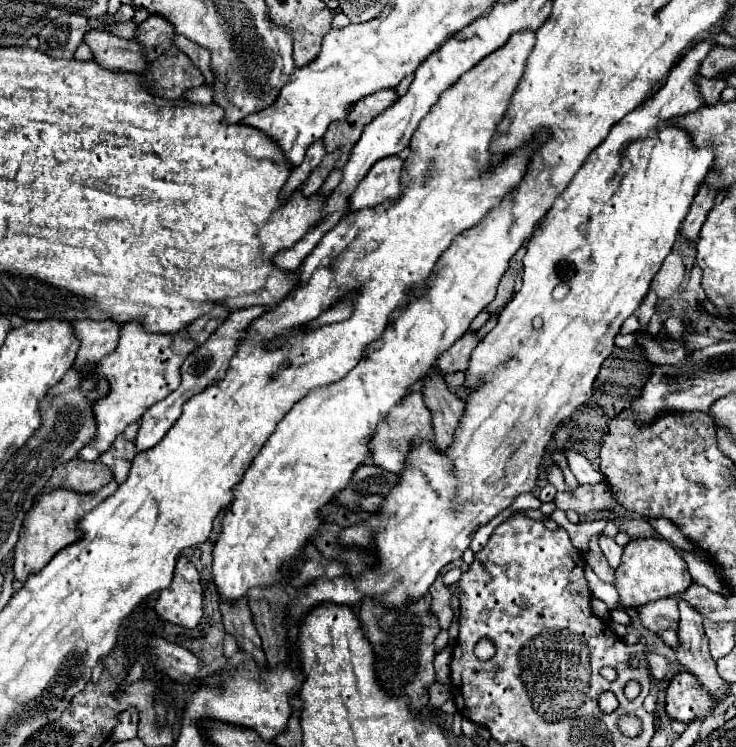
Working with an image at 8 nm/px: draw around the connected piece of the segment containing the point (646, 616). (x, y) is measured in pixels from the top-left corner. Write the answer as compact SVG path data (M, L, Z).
M666 597L660 599L656 603L646 603L644 607L638 609L640 615L640 623L654 633L666 631L666 629L674 629L678 631L678 605L676 605L676 597Z

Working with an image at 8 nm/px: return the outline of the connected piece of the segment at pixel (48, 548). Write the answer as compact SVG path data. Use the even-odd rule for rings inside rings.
M112 479L106 487L98 489L95 493L88 493L88 495L80 495L69 489L56 489L48 495L40 495L24 519L24 531L20 531L20 539L14 549L14 565L12 565L14 579L24 583L30 575L42 571L62 547L78 541L80 537L76 529L78 521L86 513L90 513L96 505L100 505L114 489L118 489L118 483Z

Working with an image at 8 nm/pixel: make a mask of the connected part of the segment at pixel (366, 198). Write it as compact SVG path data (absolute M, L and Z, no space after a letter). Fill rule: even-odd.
M384 157L372 165L348 199L348 213L394 201L400 195L400 175L404 161L400 157Z

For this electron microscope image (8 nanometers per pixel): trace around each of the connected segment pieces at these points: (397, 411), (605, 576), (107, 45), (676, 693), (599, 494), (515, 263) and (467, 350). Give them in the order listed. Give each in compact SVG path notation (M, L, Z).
M414 391L398 407L394 407L394 411L390 411L386 423L382 423L382 427L378 427L378 431L374 433L374 439L370 441L370 451L372 451L374 465L386 467L388 471L394 471L394 473L404 471L414 439L424 439L426 443L434 441L432 411L428 409L422 391Z
M596 537L590 539L590 549L584 553L584 559L586 559L586 565L592 567L592 571L594 571L604 583L610 583L610 585L616 583L614 569L610 569L610 565L606 563L606 557L602 555L602 551L600 551L600 547L598 547L598 539L596 539Z
M88 31L84 43L88 43L94 51L94 61L106 69L142 73L150 65L142 53L142 47L138 47L134 39L126 41L118 35L110 35L108 31Z
M688 671L678 673L666 691L666 713L670 719L690 723L698 717L708 717L714 711L712 695Z
M558 465L548 469L548 481L556 487L556 507L558 509L572 509L578 515L590 513L590 511L600 511L600 509L612 509L618 505L618 497L614 495L612 487L608 483L598 483L598 485L578 485L576 489L570 489L564 481L564 475Z
M522 245L520 247L520 251L514 255L514 259L512 259L512 265L510 265L510 269L502 275L502 279L500 279L500 285L498 285L498 293L496 293L496 297L494 297L494 301L488 305L488 311L490 311L490 315L492 313L496 313L500 307L504 307L508 301L510 301L510 297L512 297L512 293L514 293L514 283L516 283L516 275L518 275L518 271L520 271L520 267L522 267L522 263L520 263L520 257L524 257L524 253L526 253L526 245Z
M468 331L464 333L454 347L444 351L438 359L438 369L444 373L454 373L454 371L466 371L470 355L474 347L478 345L478 331Z

